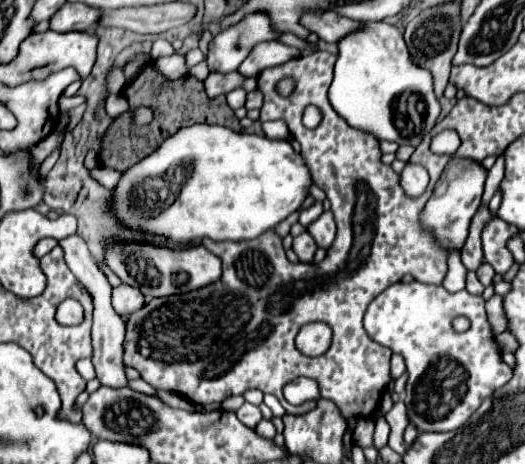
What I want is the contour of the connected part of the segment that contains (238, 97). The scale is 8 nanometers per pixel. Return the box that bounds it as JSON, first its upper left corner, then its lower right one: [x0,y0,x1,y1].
[227,88,245,110]

